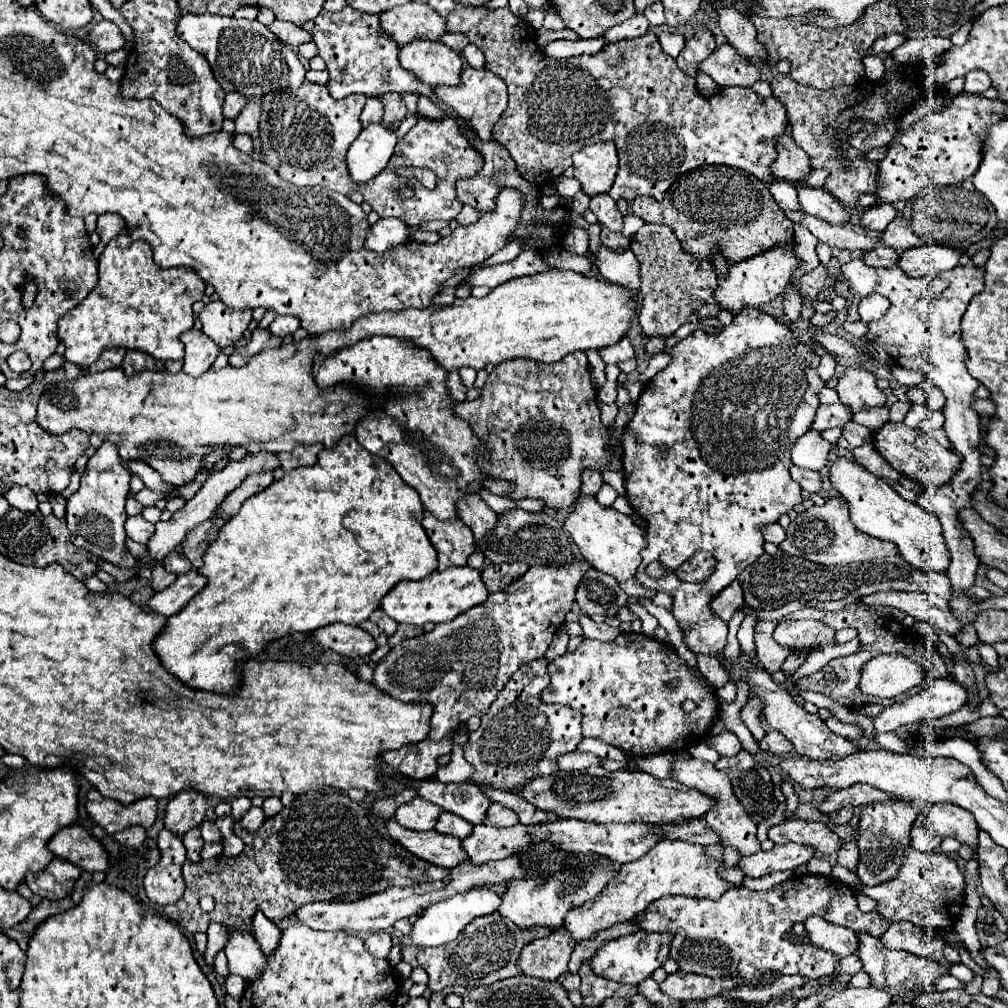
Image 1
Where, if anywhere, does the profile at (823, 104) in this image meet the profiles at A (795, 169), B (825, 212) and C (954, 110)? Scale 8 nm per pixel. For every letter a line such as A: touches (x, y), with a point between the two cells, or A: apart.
A: touches (801, 148)
B: touches (835, 197)
C: touches (876, 178)

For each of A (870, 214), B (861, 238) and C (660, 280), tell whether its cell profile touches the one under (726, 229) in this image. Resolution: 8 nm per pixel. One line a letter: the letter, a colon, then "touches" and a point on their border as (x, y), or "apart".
A: apart
B: touches (786, 216)
C: touches (678, 239)

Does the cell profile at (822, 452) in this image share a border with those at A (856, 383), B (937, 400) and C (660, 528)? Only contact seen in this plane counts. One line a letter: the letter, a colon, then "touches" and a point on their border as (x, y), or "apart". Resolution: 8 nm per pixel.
A: apart
B: apart
C: touches (794, 445)

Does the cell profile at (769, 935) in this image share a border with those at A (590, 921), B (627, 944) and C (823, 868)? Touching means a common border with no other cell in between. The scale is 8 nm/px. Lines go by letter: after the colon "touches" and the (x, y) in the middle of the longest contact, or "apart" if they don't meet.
A: touches (683, 895)
B: touches (661, 931)
C: touches (820, 874)

